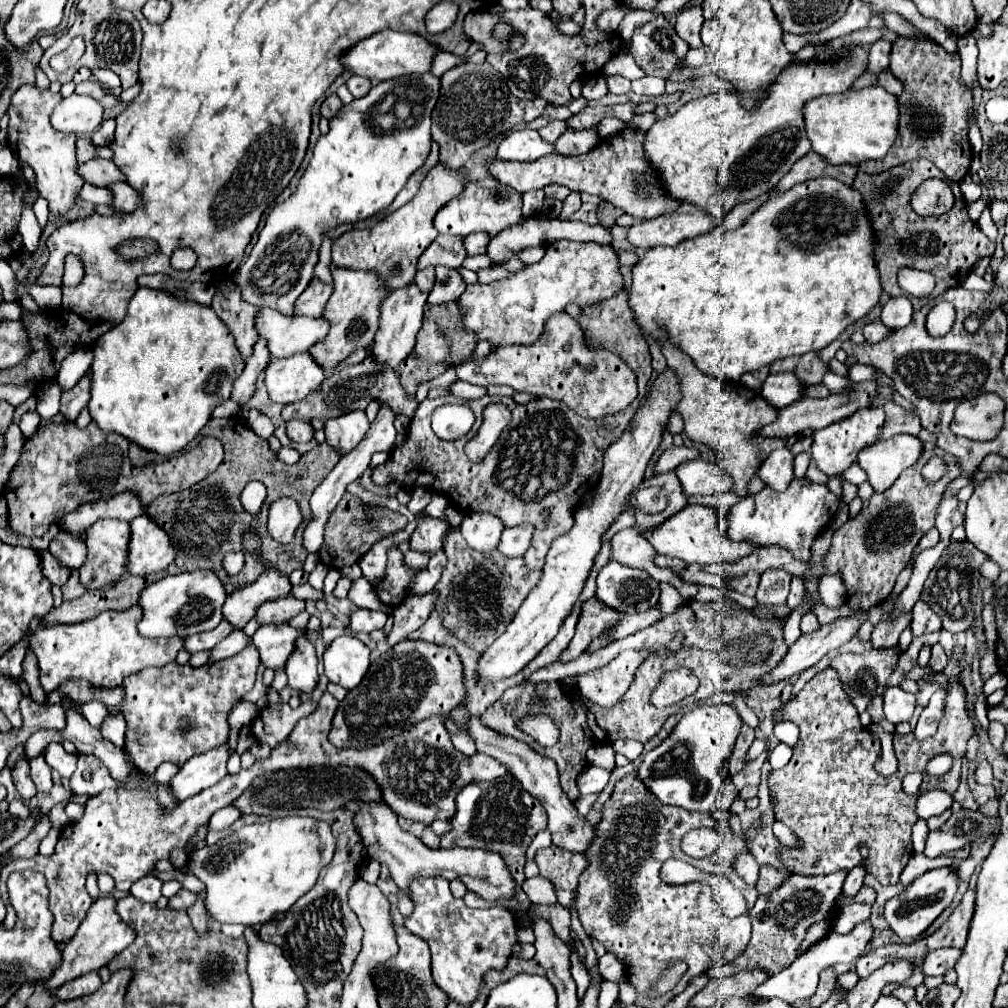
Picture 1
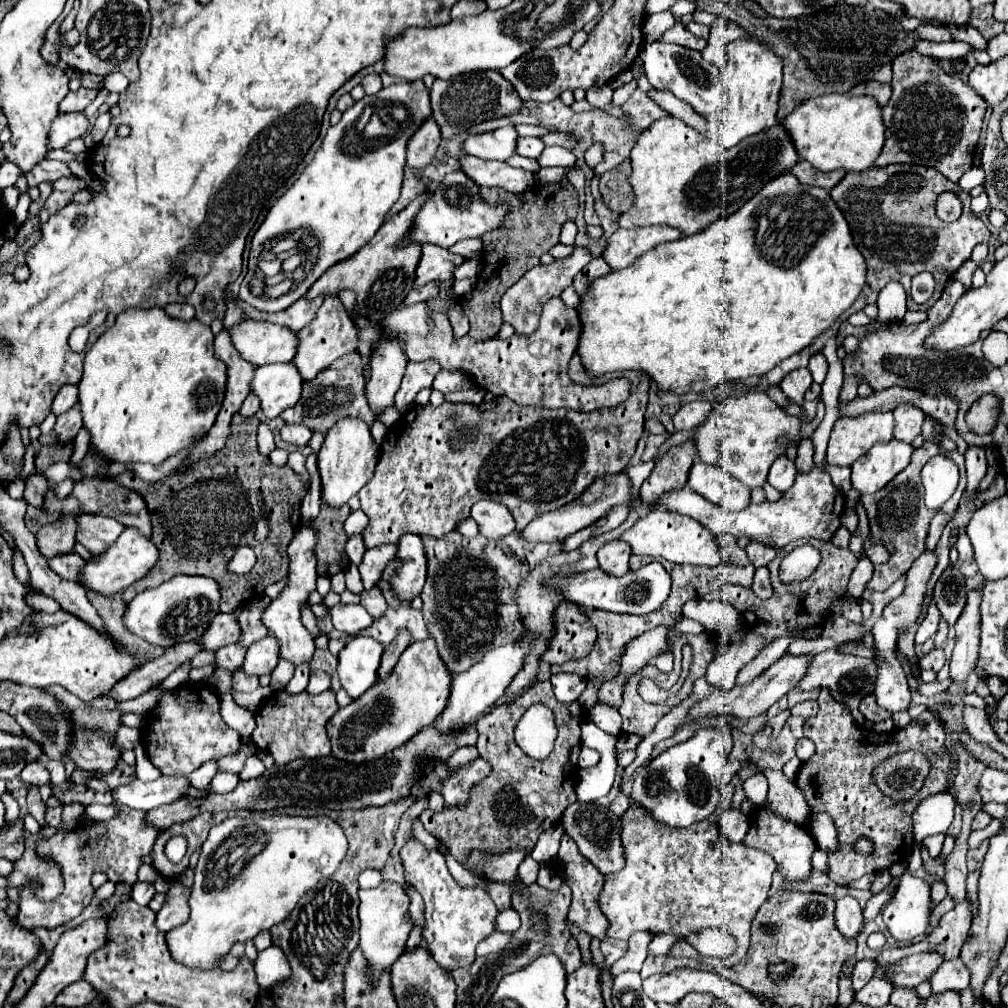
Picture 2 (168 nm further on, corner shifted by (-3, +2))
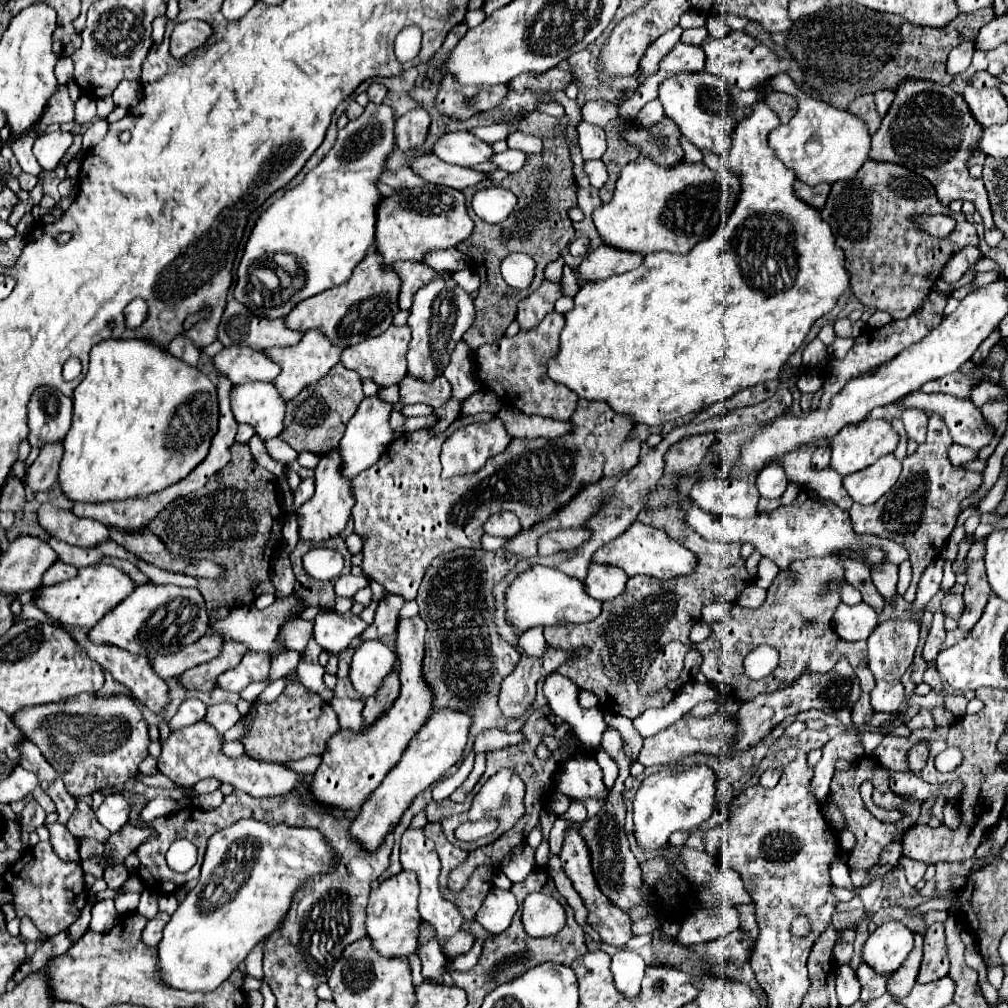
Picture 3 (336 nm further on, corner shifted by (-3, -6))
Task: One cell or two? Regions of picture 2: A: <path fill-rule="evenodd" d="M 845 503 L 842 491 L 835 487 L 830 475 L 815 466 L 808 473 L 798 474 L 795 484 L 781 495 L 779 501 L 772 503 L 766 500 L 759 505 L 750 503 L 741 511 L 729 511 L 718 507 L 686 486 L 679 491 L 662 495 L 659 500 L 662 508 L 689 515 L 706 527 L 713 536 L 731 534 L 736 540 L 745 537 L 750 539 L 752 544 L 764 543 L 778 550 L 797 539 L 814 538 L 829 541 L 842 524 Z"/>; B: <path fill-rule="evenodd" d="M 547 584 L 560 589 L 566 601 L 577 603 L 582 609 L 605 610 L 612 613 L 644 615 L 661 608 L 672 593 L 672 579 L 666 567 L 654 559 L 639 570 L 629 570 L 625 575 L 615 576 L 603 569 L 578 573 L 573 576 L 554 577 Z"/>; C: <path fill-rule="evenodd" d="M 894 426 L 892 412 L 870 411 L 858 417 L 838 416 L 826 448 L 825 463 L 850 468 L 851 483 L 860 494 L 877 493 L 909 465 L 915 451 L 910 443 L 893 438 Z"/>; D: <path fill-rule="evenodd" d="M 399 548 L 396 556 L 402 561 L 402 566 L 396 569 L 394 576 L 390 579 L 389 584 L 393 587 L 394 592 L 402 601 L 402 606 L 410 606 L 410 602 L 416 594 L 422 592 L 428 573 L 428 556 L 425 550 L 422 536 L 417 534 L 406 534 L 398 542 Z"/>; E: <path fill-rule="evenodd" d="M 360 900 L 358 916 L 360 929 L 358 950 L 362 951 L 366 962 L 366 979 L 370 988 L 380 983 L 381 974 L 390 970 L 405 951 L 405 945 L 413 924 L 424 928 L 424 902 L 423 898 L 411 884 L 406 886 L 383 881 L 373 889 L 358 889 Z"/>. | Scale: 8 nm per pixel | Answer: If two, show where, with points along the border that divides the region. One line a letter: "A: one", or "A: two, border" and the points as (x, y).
A: one
B: one
C: two, border (893, 438), (886, 442), (877, 442), (849, 467)
D: one
E: two, border (405, 887), (405, 894), (409, 899), (407, 910), (414, 922)

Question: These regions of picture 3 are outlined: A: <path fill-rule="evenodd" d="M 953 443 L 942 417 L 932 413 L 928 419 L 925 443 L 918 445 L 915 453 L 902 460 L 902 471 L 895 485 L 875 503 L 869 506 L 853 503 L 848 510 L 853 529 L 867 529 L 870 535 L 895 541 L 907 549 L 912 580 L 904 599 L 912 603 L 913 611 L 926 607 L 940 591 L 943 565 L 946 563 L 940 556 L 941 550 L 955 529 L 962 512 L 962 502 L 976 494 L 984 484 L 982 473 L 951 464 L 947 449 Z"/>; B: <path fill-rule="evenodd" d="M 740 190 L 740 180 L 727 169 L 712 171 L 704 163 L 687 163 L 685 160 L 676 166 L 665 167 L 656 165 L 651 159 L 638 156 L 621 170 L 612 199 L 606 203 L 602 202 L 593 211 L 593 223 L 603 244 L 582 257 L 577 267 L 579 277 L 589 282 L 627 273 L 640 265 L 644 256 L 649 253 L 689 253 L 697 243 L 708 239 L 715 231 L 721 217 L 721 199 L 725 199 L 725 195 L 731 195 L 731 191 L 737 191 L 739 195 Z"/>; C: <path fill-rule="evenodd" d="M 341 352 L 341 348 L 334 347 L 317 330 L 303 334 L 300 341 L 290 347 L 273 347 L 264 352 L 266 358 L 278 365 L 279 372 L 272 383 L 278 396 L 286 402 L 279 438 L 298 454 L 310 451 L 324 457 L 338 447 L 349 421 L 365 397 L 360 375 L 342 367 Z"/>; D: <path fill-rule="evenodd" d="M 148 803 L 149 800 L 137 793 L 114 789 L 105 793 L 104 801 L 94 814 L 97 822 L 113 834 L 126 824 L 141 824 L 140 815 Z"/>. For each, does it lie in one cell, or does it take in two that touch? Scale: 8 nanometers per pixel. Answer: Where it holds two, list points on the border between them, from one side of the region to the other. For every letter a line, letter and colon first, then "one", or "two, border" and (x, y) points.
A: two, border (939, 555), (921, 575), (912, 602)
B: two, border (603, 244), (624, 250), (644, 255)
C: two, border (340, 362), (323, 377), (308, 384), (285, 401)
D: two, border (118, 792), (129, 804), (128, 823)

